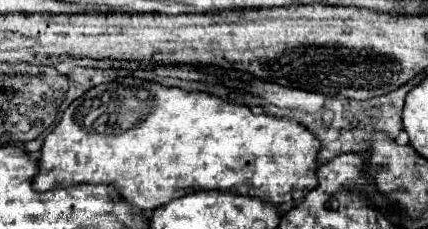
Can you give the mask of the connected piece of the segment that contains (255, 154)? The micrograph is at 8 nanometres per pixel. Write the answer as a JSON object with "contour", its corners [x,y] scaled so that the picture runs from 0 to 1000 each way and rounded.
{"contour":[[[283,341],[231,367],[161,454],[96,638],[77,830],[105,838],[194,795],[259,803],[292,882],[325,917],[357,917],[451,830],[591,847],[591,865],[633,891],[685,891],[703,882],[713,847],[741,812],[741,655],[745,611],[689,524],[591,498],[577,463],[530,454],[479,402],[432,402],[343,349]]]}

